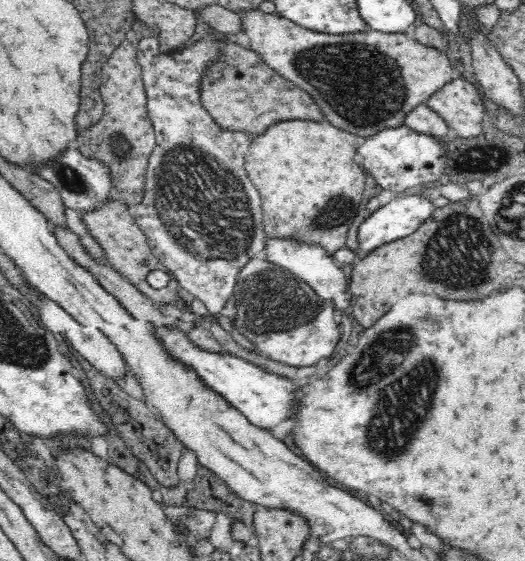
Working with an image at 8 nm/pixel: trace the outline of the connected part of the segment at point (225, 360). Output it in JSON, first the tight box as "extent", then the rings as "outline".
{"extent":[158,329,303,431],"outline":[[[158,329],[158,336],[163,340],[166,348],[174,355],[178,356],[186,364],[191,364],[192,368],[211,386],[216,392],[226,397],[232,406],[235,406],[244,416],[258,426],[258,428],[269,431],[270,428],[278,426],[280,422],[297,418],[299,410],[303,405],[303,388],[294,384],[292,380],[267,372],[258,365],[254,365],[240,357],[230,354],[214,355],[196,349],[194,344],[182,331],[168,331],[168,329]]]}

